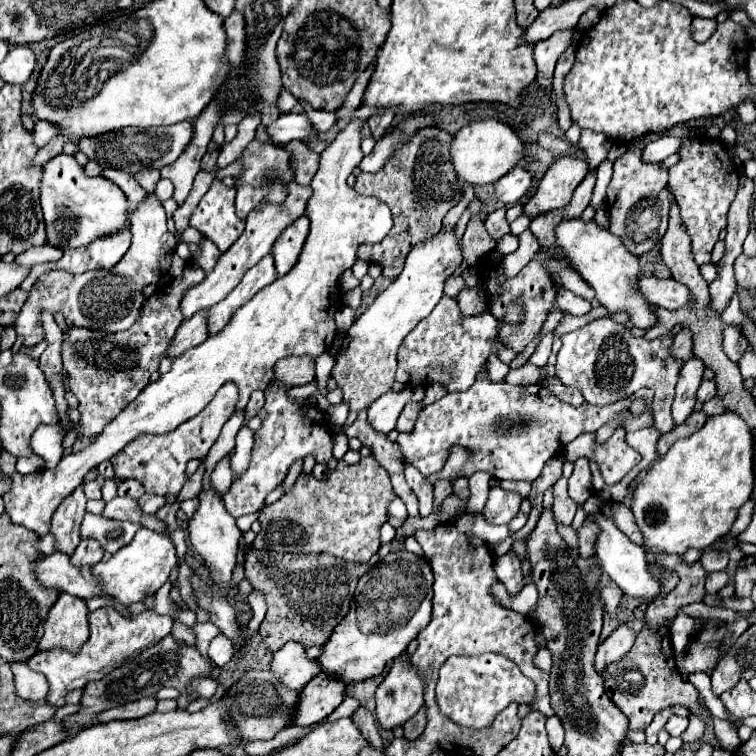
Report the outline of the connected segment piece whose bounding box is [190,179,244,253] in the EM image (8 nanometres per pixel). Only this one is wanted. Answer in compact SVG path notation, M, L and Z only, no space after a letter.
M214 179L190 219L190 225L214 241L222 253L244 231L244 221L234 211L234 197L236 187L226 187L220 179Z

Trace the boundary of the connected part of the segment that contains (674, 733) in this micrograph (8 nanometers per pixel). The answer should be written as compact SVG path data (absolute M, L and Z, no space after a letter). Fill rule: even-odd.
M672 715L666 723L666 731L670 733L670 737L680 737L688 727L688 719L686 717L678 717L678 715Z

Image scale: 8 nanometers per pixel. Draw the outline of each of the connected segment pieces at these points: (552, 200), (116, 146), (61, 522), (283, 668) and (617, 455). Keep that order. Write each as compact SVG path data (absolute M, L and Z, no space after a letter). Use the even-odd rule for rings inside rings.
M562 157L546 171L536 193L524 203L524 215L536 219L548 211L562 209L570 203L574 189L582 183L588 173L588 163L584 159Z
M184 121L184 123L176 123L172 127L152 127L148 131L138 131L138 133L128 133L128 131L120 129L120 131L102 133L96 137L82 137L78 141L78 149L88 159L96 161L100 167L128 171L128 161L140 161L142 167L160 169L164 165L174 163L182 155L182 151L188 147L192 137L194 137L194 127L190 121Z
M76 487L56 509L52 517L50 533L56 537L58 551L72 555L72 551L80 543L80 523L86 513L86 495L84 487Z
M286 643L274 653L270 669L292 689L304 689L310 679L320 673L318 659L306 655L306 647L300 643Z
M620 427L604 443L596 441L596 433L584 433L566 445L564 453L566 460L573 463L582 455L596 461L608 485L622 481L640 463L640 453L626 445L624 429Z

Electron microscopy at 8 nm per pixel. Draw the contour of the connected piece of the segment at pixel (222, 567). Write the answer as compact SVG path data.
M212 483L206 489L202 489L198 499L200 499L200 507L188 519L190 545L202 557L204 565L212 571L212 579L216 579L216 583L228 583L228 579L232 577L232 571L236 567L238 539L242 537L242 533L236 527L236 519L226 511L226 507L222 503L222 495L212 487Z

